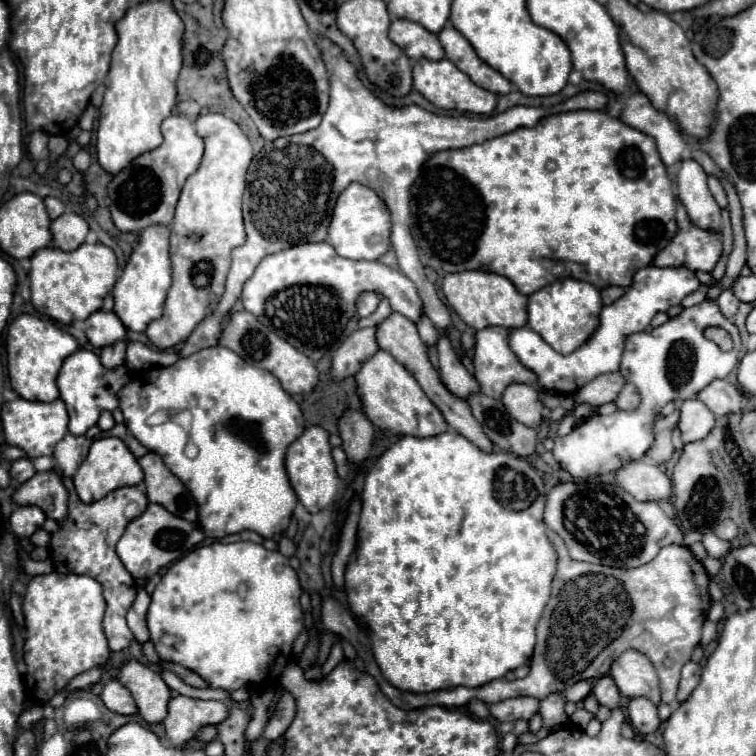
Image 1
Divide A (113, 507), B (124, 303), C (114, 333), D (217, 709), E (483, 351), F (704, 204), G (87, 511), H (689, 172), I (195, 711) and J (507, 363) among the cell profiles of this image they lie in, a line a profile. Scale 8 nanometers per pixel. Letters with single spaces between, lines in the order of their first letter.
A G
B
C
D I
E J
F H

